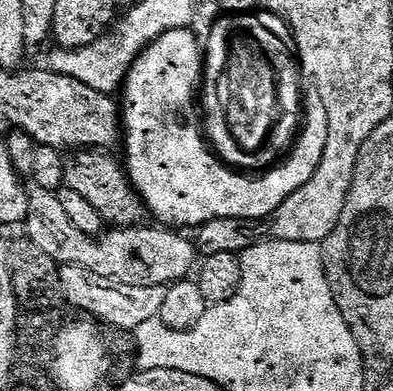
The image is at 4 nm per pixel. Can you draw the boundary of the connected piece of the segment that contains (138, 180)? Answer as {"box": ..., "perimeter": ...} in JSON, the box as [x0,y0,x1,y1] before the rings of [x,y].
{"box":[120,29,328,228],"perimeter":[[[193,29],[169,30],[154,39],[141,54],[135,58],[124,79],[126,99],[120,102],[120,122],[124,127],[124,142],[126,138],[126,160],[124,169],[134,191],[142,199],[149,217],[155,223],[166,228],[197,228],[208,220],[225,218],[227,220],[243,220],[242,218],[269,219],[280,204],[292,192],[296,192],[315,175],[320,160],[323,159],[324,146],[327,144],[328,118],[321,103],[312,100],[308,112],[303,115],[299,140],[284,165],[275,165],[267,169],[261,176],[251,176],[239,172],[221,161],[208,145],[203,131],[197,125],[186,122],[186,109],[195,105],[196,91],[202,81],[204,69],[204,50],[200,38],[193,34]]]}

